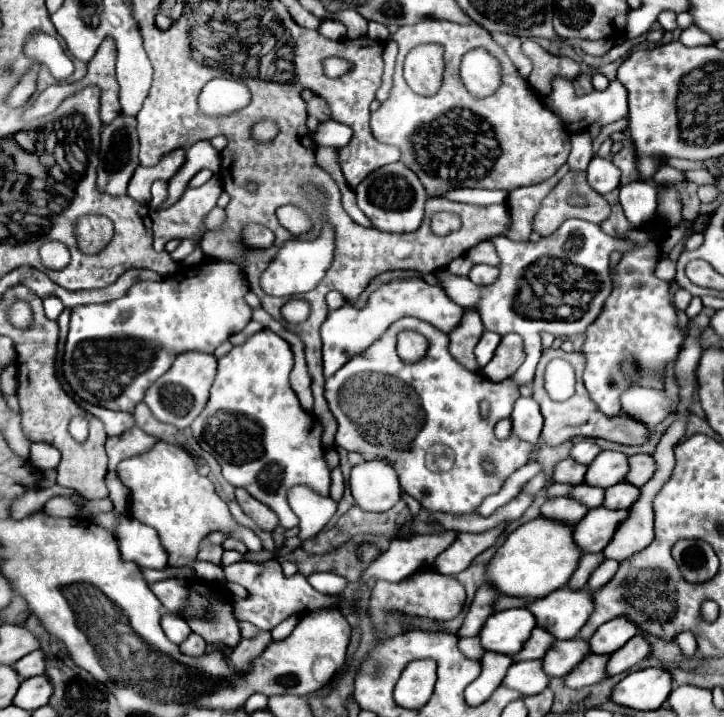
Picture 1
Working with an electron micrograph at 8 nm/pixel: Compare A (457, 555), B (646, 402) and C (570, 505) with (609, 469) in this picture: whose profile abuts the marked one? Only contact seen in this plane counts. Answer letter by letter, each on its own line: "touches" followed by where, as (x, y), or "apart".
A: apart
B: apart
C: apart

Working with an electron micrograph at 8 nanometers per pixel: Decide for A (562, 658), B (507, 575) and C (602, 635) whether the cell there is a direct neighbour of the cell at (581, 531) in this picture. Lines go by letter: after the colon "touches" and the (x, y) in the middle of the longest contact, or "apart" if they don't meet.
A: apart
B: touches (575, 541)
C: apart

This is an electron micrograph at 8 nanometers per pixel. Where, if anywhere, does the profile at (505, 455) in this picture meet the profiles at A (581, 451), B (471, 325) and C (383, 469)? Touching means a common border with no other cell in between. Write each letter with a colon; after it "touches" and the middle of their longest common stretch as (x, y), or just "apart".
A: apart
B: touches (456, 360)
C: touches (392, 467)

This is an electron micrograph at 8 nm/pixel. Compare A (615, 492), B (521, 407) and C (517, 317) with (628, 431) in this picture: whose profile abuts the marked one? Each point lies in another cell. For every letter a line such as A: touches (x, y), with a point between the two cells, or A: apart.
A: apart
B: touches (542, 417)
C: touches (536, 367)

